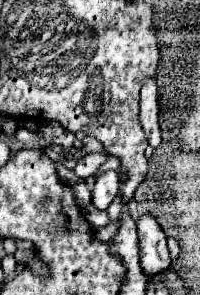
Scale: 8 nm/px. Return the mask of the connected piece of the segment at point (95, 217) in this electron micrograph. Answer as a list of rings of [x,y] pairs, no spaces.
[[[92,202],[84,208],[84,217],[95,228],[100,229],[109,224],[109,215],[107,211],[99,211]]]

